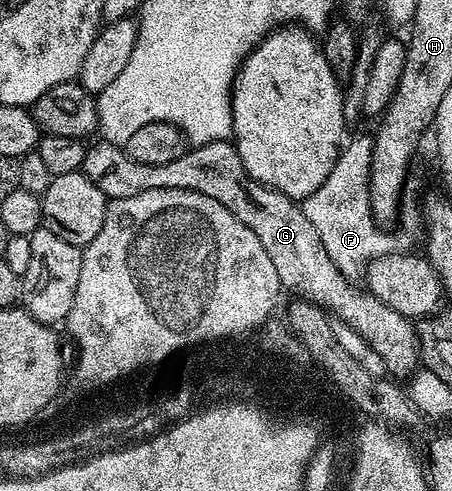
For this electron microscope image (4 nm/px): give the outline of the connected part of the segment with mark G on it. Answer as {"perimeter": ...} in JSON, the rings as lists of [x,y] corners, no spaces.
{"perimeter":[[[97,140],[94,146],[86,149],[80,171],[109,200],[139,196],[139,192],[151,192],[155,188],[190,190],[211,196],[211,200],[219,200],[235,220],[247,224],[247,228],[259,236],[259,244],[263,244],[267,256],[271,256],[271,264],[275,264],[275,272],[286,291],[294,290],[298,299],[316,302],[334,315],[337,313],[337,318],[359,334],[367,347],[381,357],[386,373],[394,379],[408,379],[418,369],[421,349],[414,323],[368,291],[353,286],[355,284],[327,256],[319,232],[315,232],[315,224],[307,220],[304,209],[283,192],[250,178],[232,141],[194,146],[186,149],[179,160],[156,166],[139,164],[114,142]]]}

